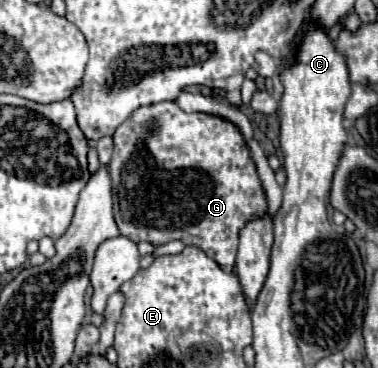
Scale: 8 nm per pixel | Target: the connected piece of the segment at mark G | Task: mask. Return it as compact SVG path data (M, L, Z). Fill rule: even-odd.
M163 101L163 103L139 107L127 121L123 121L119 125L119 129L113 135L113 141L115 141L115 151L113 151L113 157L111 157L111 163L109 165L111 165L111 179L113 179L113 205L117 203L117 207L119 207L119 215L115 215L115 221L119 225L121 235L131 237L131 241L135 241L135 243L149 241L155 247L157 245L163 245L163 243L169 243L173 239L179 239L185 245L193 245L193 247L203 249L213 261L219 263L219 267L223 271L231 273L233 267L235 267L235 255L237 255L237 243L239 243L239 229L243 229L243 225L249 219L261 217L267 211L267 199L265 199L265 193L263 193L263 187L261 187L261 179L257 175L255 163L251 159L249 147L247 147L241 131L231 121L221 119L217 115L209 115L209 113L185 113L175 101Z

